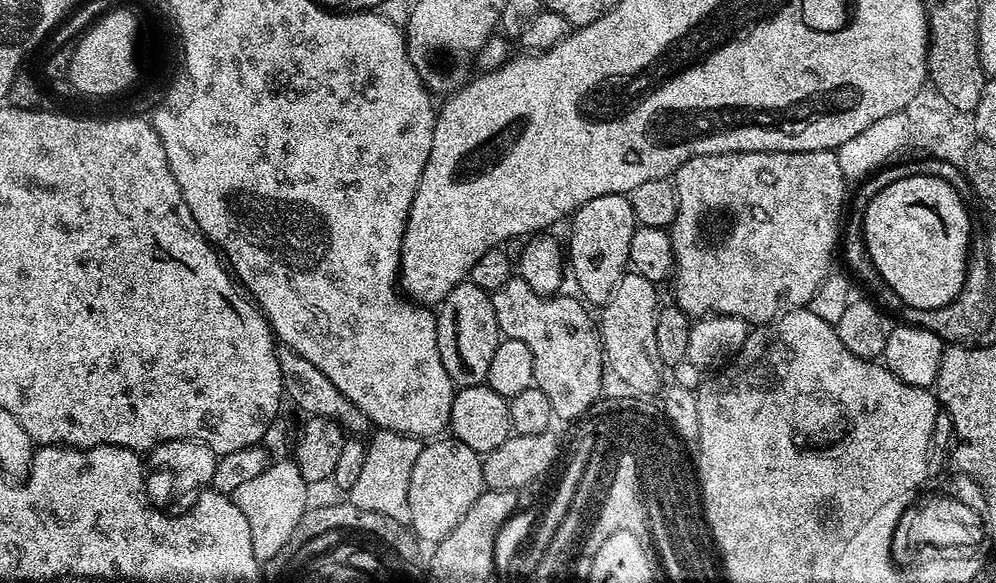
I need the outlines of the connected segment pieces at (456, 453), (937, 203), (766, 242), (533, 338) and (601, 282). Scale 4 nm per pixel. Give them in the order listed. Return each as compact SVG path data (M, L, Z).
M436 438L425 443L410 473L409 525L421 541L439 542L462 522L466 510L474 506L484 487L484 461L481 453L470 450L455 438Z
M899 178L863 205L868 257L883 283L912 310L941 308L964 288L972 236L965 197L942 178Z
M835 151L826 152L723 152L709 156L695 156L676 169L674 183L678 194L678 214L670 229L672 238L672 253L676 255L674 265L674 281L676 280L676 296L674 303L693 318L710 315L733 316L748 326L769 324L782 314L793 312L799 308L807 308L814 298L814 290L826 278L833 267L832 255L837 255L838 245L842 240L842 218L844 210L844 187L846 181L842 174L842 166L838 166Z
M519 274L491 293L501 337L526 342L534 357L533 385L550 398L553 417L579 421L600 396L600 371L606 368L605 352L597 321L587 312L589 309L575 295L562 295L535 293Z
M623 192L602 194L598 198L590 198L590 202L577 208L570 217L570 223L572 229L568 232L568 246L566 242L566 260L569 265L572 263L572 276L576 279L577 288L575 291L589 305L603 306L630 268L630 238L634 238L634 230L638 227L634 206L630 206Z

